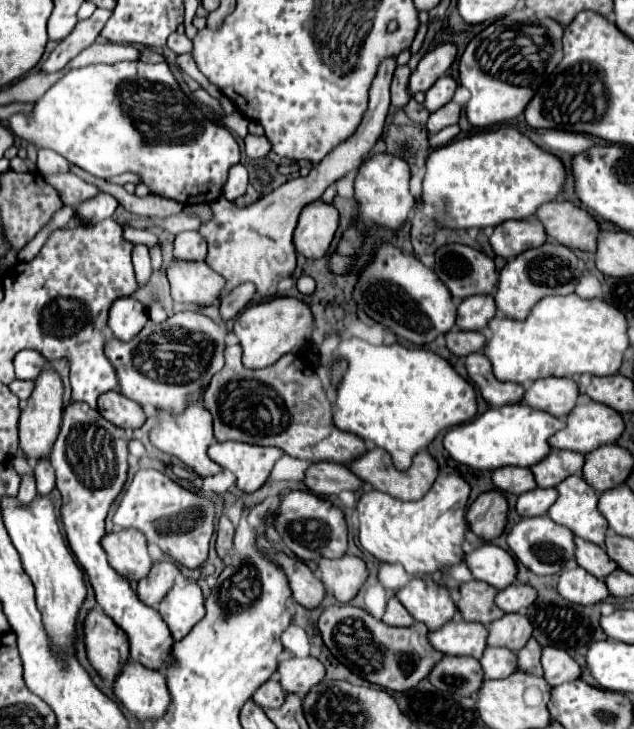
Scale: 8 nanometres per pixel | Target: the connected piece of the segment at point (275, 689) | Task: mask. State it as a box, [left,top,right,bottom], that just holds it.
[253,677,285,709]

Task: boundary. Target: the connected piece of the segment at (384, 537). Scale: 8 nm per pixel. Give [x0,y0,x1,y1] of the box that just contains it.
[357,475,469,575]

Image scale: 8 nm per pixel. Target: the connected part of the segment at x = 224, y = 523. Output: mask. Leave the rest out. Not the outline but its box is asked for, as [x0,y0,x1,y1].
[217,515,233,559]

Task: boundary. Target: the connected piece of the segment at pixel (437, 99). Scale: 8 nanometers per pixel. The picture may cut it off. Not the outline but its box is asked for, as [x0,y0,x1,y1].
[425,77,457,113]

